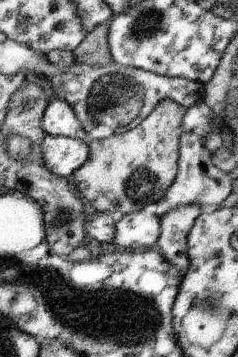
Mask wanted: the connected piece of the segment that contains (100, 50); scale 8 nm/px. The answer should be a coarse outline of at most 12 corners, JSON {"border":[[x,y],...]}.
{"border":[[109,21],[96,26],[76,49],[79,63],[113,62]]}

